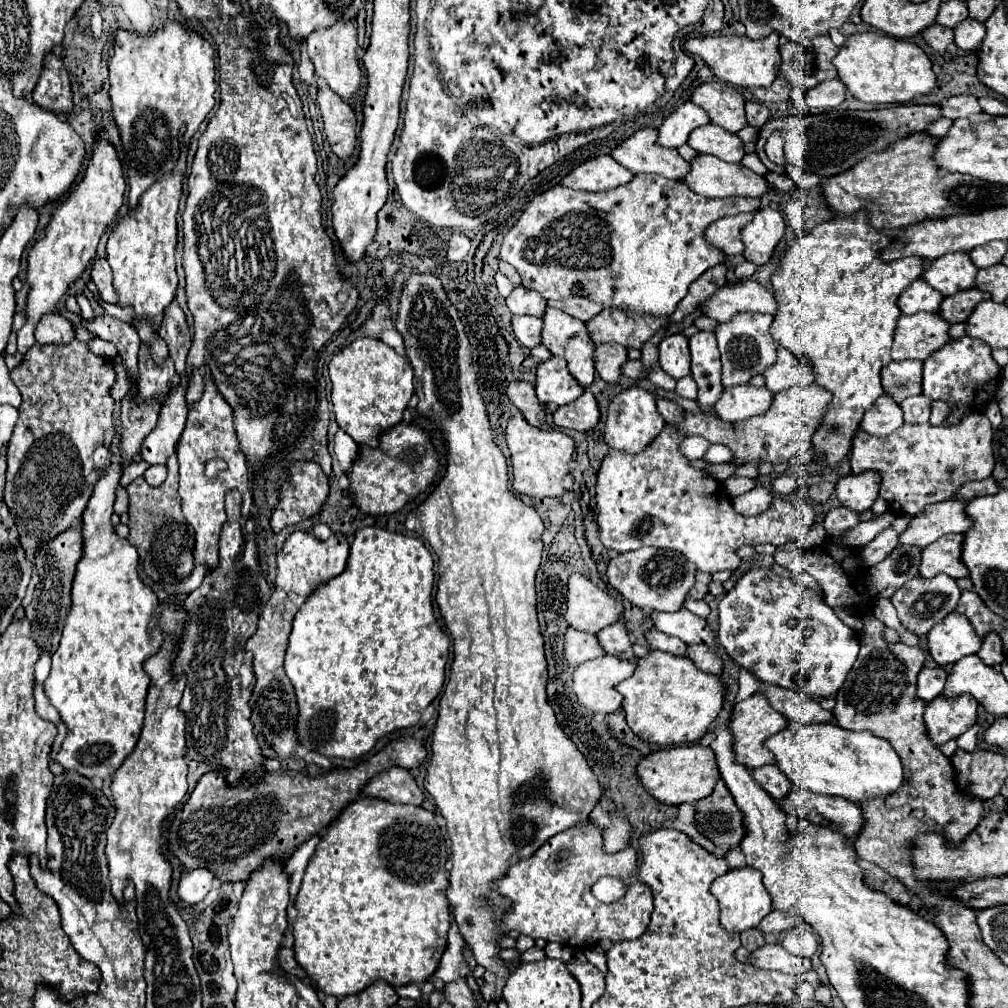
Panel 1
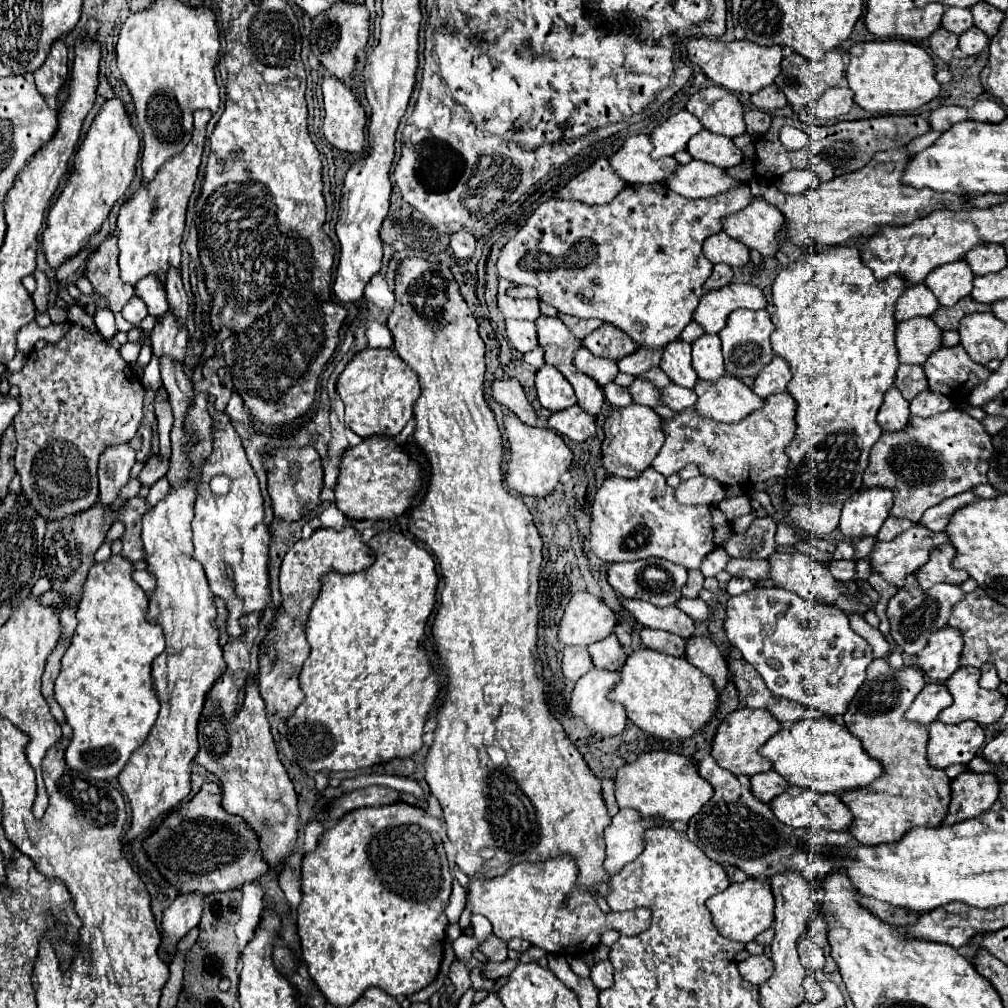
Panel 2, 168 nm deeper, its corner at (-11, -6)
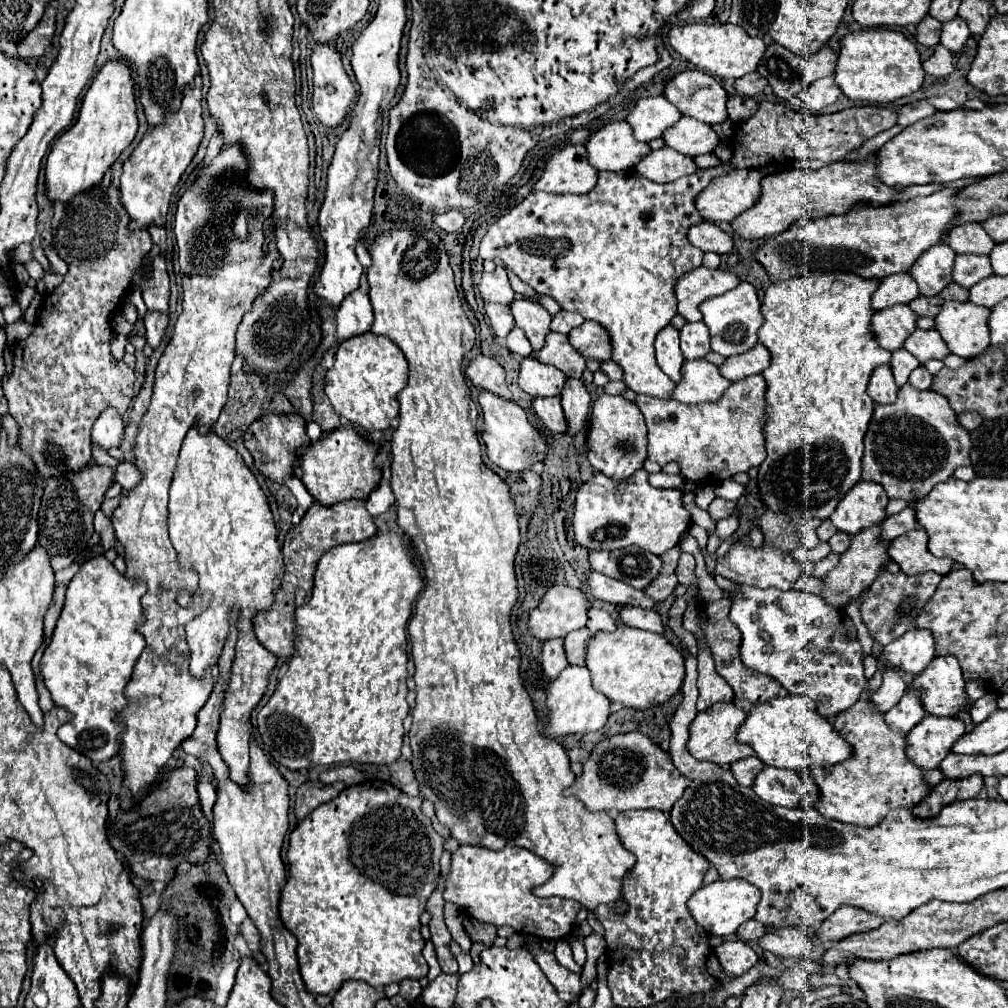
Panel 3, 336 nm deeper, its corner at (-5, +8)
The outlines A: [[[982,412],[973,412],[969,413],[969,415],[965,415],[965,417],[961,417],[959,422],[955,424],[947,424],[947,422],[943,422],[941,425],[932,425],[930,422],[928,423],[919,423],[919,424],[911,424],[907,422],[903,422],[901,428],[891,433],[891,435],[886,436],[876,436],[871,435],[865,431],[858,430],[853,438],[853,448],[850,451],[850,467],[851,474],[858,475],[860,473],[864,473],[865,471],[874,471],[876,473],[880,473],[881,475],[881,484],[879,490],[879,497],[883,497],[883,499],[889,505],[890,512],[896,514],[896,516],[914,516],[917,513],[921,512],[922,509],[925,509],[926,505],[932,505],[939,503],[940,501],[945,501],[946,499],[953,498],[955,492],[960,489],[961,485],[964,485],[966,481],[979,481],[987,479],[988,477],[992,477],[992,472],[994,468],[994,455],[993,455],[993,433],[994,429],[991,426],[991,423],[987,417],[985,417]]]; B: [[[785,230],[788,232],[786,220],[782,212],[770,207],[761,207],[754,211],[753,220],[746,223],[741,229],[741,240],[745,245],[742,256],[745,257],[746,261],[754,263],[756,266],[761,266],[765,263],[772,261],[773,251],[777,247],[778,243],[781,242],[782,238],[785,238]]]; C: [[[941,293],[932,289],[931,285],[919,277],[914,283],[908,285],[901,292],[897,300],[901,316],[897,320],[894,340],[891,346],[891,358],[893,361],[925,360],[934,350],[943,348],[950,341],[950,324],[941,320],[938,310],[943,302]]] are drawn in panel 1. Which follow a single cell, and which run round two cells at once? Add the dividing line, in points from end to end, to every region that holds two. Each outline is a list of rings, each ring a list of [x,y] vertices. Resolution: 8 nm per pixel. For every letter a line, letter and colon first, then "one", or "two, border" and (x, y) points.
A: one
B: one
C: two, border (937, 313), (934, 311), (918, 311), (912, 314), (902, 314)

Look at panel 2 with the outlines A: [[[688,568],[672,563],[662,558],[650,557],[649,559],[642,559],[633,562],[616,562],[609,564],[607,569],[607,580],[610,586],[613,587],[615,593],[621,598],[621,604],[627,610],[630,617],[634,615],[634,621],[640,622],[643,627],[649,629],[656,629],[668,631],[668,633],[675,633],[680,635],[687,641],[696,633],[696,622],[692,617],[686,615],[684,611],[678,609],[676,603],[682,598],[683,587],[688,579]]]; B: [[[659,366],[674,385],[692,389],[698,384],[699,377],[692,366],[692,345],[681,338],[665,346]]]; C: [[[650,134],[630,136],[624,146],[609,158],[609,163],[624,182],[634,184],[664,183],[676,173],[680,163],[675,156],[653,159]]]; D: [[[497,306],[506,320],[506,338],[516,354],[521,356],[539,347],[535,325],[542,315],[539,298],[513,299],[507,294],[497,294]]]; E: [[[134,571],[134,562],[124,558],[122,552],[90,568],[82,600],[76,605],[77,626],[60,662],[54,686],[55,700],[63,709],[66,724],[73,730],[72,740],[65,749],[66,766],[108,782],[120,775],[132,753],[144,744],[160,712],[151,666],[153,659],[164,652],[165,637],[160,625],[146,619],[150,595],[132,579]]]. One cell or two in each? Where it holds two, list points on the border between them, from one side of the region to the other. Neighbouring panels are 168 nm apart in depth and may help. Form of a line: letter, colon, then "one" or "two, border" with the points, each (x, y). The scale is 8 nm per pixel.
A: two, border (621, 598), (648, 600), (661, 607), (674, 606)
B: one
C: one
D: two, border (505, 319), (514, 318), (532, 320), (534, 322)
E: one

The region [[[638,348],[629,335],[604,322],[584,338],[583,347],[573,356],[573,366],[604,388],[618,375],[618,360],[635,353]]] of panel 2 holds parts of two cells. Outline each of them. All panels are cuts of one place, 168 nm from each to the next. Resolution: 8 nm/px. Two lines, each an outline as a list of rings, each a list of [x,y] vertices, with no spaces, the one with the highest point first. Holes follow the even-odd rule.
[[[605,322],[584,338],[583,346],[596,357],[612,360],[627,357],[627,355],[635,353],[639,348],[637,343],[629,338],[629,335]]]
[[[584,346],[580,347],[573,356],[573,366],[592,377],[602,388],[612,383],[619,372],[618,360],[596,357]]]

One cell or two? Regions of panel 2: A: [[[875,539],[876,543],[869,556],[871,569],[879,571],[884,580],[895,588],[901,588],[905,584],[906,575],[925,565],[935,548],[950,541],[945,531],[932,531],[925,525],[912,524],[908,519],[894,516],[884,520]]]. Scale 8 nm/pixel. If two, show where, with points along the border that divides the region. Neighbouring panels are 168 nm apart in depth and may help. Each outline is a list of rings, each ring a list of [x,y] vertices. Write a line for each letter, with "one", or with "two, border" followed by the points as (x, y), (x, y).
A: two, border (913, 524), (891, 540), (876, 540)

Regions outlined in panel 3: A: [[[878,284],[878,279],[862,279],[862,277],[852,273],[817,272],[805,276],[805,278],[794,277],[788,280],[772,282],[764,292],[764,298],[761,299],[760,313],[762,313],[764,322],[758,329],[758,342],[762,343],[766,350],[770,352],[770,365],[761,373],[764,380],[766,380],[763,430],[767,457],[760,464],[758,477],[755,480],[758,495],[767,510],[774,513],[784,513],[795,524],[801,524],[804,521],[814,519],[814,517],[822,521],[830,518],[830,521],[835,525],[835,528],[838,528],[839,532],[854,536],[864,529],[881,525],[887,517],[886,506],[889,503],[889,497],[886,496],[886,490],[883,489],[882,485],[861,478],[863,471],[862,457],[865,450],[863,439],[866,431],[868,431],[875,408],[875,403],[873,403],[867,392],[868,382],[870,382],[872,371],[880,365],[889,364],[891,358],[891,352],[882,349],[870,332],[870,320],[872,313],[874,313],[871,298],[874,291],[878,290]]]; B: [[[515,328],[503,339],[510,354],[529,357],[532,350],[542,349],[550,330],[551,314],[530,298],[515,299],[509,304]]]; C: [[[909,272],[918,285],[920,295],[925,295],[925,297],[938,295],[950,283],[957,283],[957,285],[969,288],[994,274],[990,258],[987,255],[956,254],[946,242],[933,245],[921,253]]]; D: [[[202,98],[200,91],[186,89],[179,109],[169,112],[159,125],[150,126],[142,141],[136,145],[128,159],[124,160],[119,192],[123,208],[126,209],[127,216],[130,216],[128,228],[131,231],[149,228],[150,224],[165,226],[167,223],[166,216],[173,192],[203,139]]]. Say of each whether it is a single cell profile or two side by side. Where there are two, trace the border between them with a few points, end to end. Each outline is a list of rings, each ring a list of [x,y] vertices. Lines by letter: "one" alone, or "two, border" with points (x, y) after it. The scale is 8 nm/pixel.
A: two, border (861, 478), (839, 501), (830, 517)
B: two, border (515, 328), (518, 328), (525, 335), (533, 349)
C: two, border (957, 254), (953, 258), (951, 269), (951, 280), (953, 282)
D: one

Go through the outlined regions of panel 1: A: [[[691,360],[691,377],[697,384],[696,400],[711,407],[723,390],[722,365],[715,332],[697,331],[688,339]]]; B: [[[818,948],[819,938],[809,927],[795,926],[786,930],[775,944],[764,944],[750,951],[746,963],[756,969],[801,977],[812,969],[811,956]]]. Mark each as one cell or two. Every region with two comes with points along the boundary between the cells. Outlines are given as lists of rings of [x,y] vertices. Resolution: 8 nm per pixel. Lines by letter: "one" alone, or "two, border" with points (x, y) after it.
A: one
B: two, border (778, 940), (780, 945), (788, 952), (796, 956), (810, 958)

